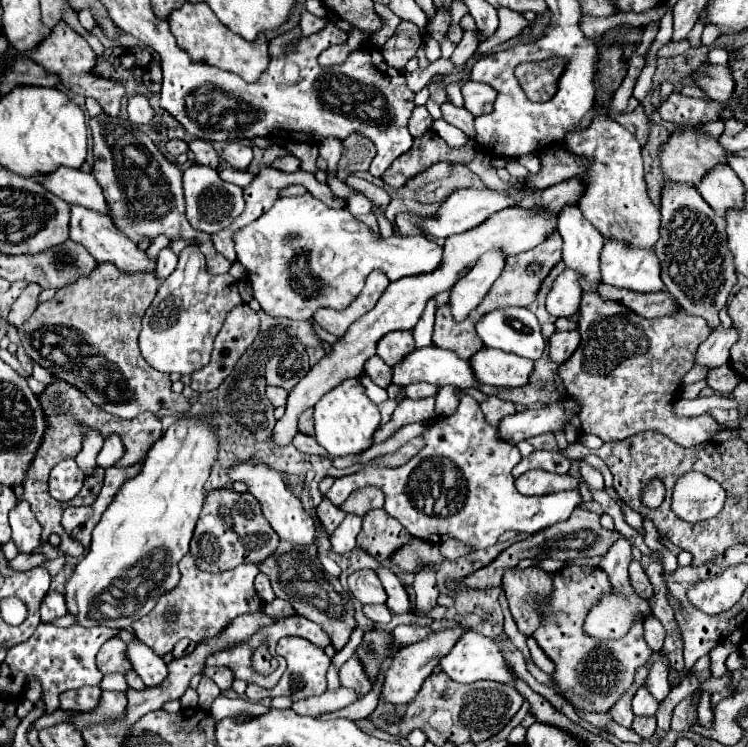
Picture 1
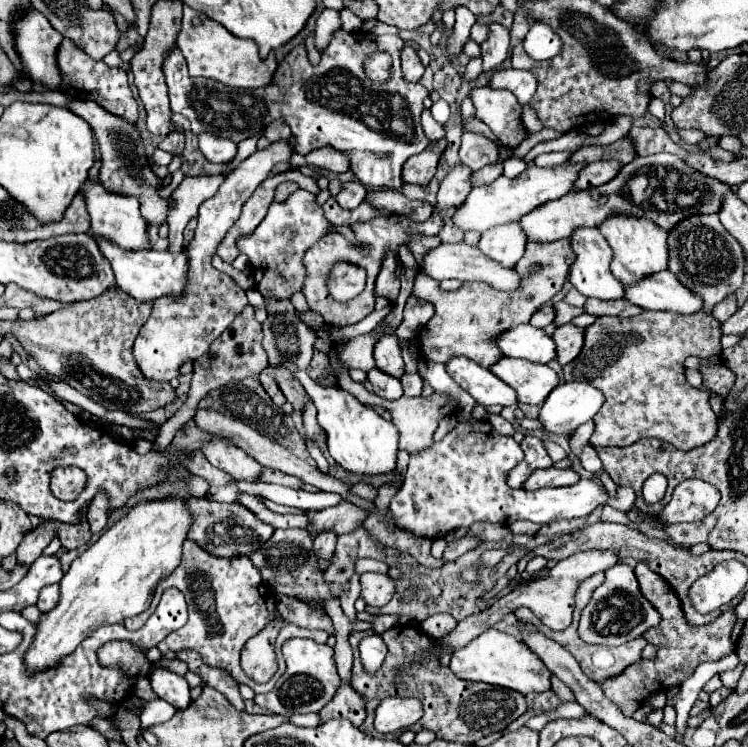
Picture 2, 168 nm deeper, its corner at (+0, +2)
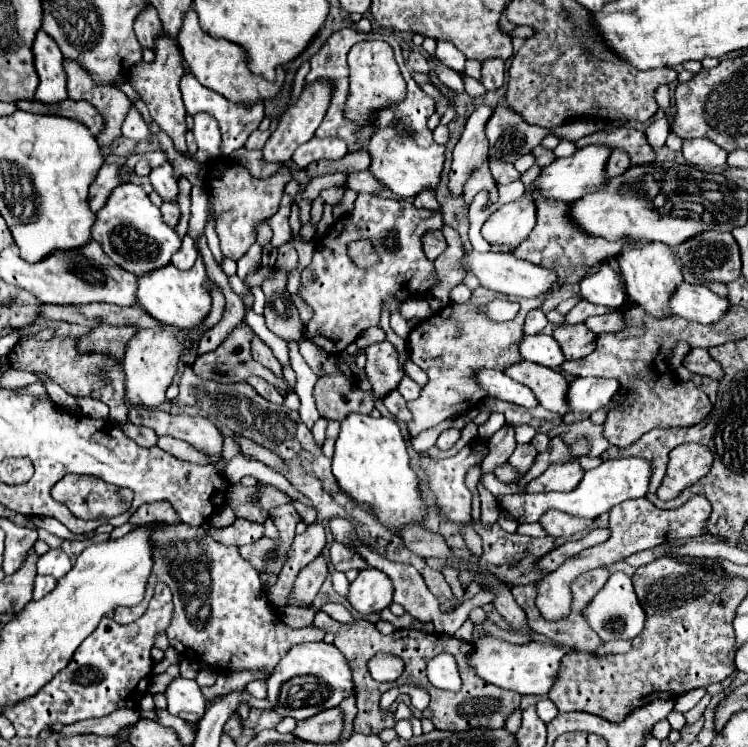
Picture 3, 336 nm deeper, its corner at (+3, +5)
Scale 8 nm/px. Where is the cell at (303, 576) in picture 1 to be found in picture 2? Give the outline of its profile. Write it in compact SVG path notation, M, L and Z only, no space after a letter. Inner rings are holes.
M277 529L273 537L263 543L255 553L249 555L253 565L259 569L261 577L265 579L265 585L279 595L289 595L297 599L309 601L313 607L321 607L319 601L329 599L331 591L329 585L323 581L323 575L315 569L317 559L313 559L313 537L307 529Z

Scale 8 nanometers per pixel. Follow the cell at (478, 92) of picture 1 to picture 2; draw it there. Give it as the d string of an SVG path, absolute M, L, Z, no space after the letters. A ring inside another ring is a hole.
M491 87L473 89L471 99L477 109L477 119L481 119L503 145L517 149L527 131L521 125L521 105L509 91L497 91Z

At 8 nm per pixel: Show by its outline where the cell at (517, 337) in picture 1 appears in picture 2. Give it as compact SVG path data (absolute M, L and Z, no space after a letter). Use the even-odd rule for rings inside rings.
M529 323L515 327L509 333L505 331L505 335L501 335L501 341L497 341L497 343L499 343L503 355L527 359L527 361L541 363L541 365L545 365L557 357L553 339L549 335L545 335L543 329L537 329Z

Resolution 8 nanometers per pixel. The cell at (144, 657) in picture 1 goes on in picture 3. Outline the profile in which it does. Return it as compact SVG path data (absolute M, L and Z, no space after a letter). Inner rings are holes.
M178 676L168 684L164 696L168 700L170 714L180 716L182 720L192 720L192 722L198 722L204 716L206 700L204 700L196 680Z

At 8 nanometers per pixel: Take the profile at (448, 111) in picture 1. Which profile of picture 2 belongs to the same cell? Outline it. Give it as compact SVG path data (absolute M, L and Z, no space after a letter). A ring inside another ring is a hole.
M471 131L463 133L463 143L461 143L461 149L459 149L459 157L467 167L471 167L475 171L485 167L485 165L491 165L491 163L499 161L499 153L497 153L495 143L489 141L487 137L471 133Z

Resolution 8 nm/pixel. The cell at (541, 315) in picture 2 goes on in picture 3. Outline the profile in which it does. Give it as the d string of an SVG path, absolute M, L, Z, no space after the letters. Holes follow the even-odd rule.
M532 310L532 312L528 312L528 316L526 316L524 332L526 332L526 334L538 334L538 332L544 330L546 324L548 324L548 320L546 320L546 316L542 314L542 310Z

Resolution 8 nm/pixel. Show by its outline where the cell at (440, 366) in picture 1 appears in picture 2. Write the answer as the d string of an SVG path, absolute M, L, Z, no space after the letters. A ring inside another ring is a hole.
M453 357L447 363L447 371L453 377L455 383L461 385L479 405L517 405L517 393L503 383L499 377L495 377L489 369L477 365L475 361L467 357Z

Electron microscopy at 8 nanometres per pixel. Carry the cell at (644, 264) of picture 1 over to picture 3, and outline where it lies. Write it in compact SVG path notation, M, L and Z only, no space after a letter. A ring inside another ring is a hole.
M682 282L670 294L670 310L680 318L694 320L700 324L712 324L720 320L728 308L728 298L720 298L700 284Z

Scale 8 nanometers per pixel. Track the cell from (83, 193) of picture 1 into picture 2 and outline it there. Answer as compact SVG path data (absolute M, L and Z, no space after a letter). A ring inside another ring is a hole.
M87 181L85 187L85 199L89 203L89 215L91 215L91 233L103 239L113 241L115 245L119 245L125 251L143 251L143 249L151 249L151 241L147 235L147 221L143 219L141 211L139 211L139 201L135 197L129 195L117 195L107 191L105 187L101 187L95 181Z

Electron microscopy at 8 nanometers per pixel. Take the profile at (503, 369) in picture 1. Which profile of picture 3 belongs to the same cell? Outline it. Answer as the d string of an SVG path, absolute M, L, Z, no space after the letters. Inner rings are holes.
M522 360L518 364L512 364L510 368L504 368L504 374L524 386L530 386L538 404L544 406L546 410L558 412L560 416L568 412L566 408L568 380L558 370L550 370L546 366Z

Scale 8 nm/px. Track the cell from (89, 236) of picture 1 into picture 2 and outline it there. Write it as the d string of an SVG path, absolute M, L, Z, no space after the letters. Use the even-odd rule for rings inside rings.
M97 239L103 255L109 259L115 277L117 277L117 285L131 295L133 299L141 301L141 303L151 303L157 301L159 297L173 297L179 299L185 291L187 285L187 277L189 277L189 259L185 253L159 253L159 251L121 251L119 247L113 247L107 239Z

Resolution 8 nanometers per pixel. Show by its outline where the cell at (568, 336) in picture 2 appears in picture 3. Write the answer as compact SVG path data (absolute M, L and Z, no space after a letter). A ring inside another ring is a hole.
M562 324L554 328L554 338L560 344L566 360L580 360L594 350L596 334L590 332L584 324Z

